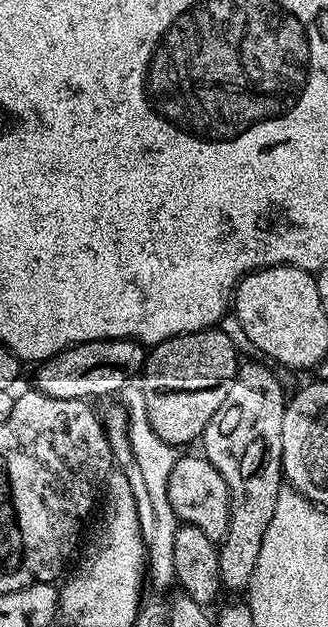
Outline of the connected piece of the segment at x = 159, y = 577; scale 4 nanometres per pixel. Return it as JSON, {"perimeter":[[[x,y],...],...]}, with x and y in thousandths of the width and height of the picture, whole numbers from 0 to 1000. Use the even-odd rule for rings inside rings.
{"perimeter":[[[402,611],[378,620],[366,630],[375,640],[375,651],[390,663],[393,700],[402,710],[402,721],[412,726],[415,745],[427,745],[439,762],[442,780],[466,807],[466,823],[476,828],[476,844],[470,856],[454,858],[445,872],[451,890],[451,927],[463,935],[466,944],[482,949],[506,949],[534,938],[530,906],[524,890],[530,868],[537,866],[537,847],[546,841],[543,823],[524,815],[512,802],[512,770],[524,758],[524,745],[537,745],[549,727],[546,718],[534,711],[506,708],[463,686],[463,678],[451,675],[448,651],[439,648],[439,630],[430,616]]]}

